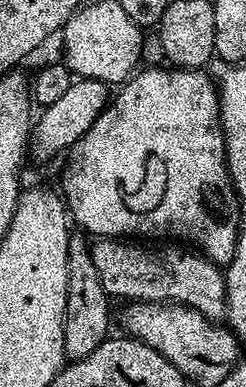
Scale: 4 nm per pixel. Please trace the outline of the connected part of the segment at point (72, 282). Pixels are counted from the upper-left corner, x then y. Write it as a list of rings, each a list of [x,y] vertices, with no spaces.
[[[84,234],[70,235],[68,246],[68,270],[66,279],[66,308],[64,312],[65,352],[69,361],[81,360],[94,350],[103,340],[109,339],[108,323],[113,323],[114,316],[108,313],[110,297],[102,286],[102,278],[98,278],[98,270],[94,267],[92,244]]]

